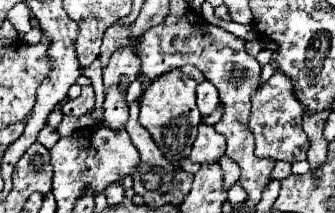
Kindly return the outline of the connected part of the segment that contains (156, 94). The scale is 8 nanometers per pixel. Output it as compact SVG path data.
M172 69L170 73L154 79L140 99L140 125L152 135L162 155L174 165L178 165L178 161L190 155L200 119L202 115L196 107L196 81L184 77L180 69Z

